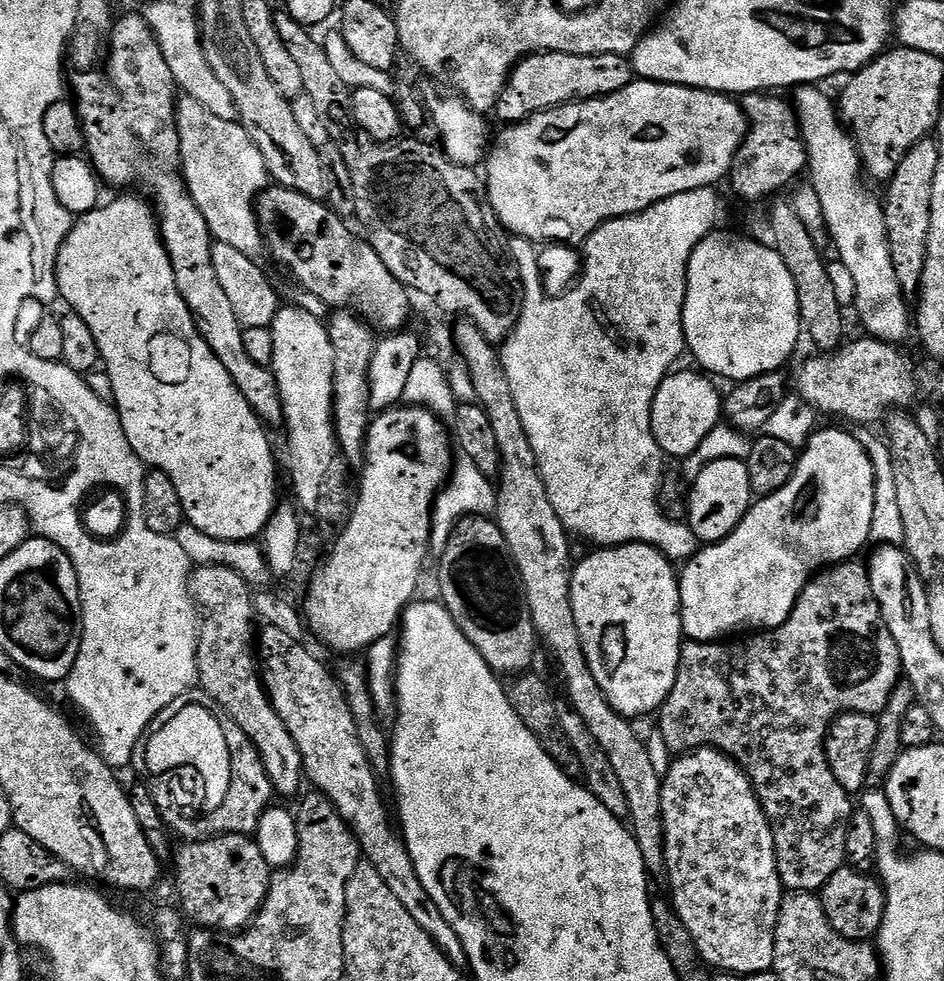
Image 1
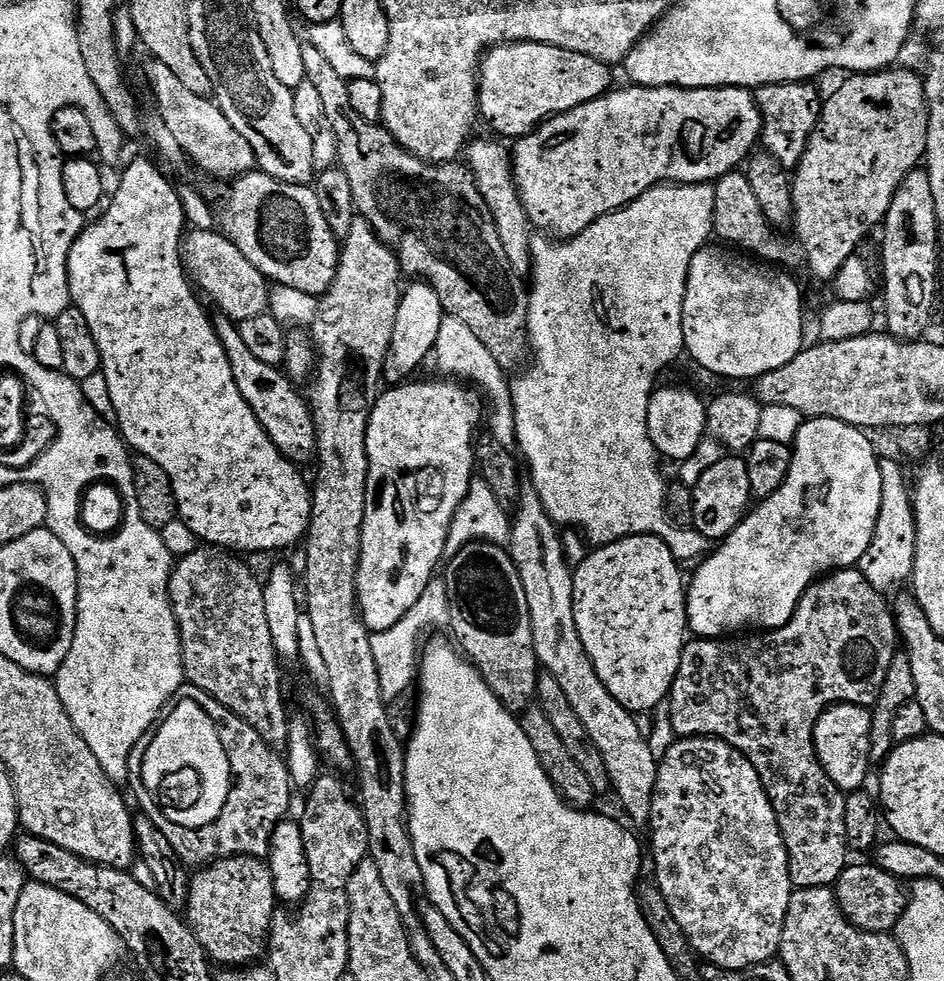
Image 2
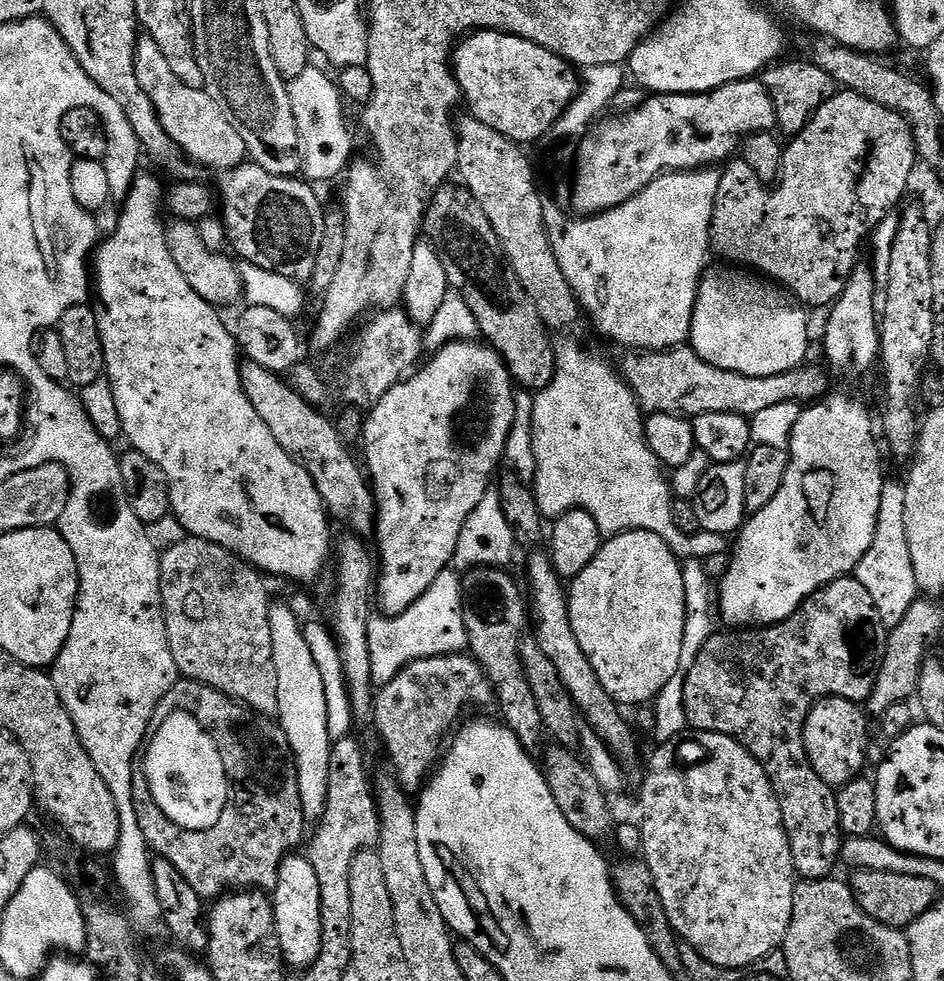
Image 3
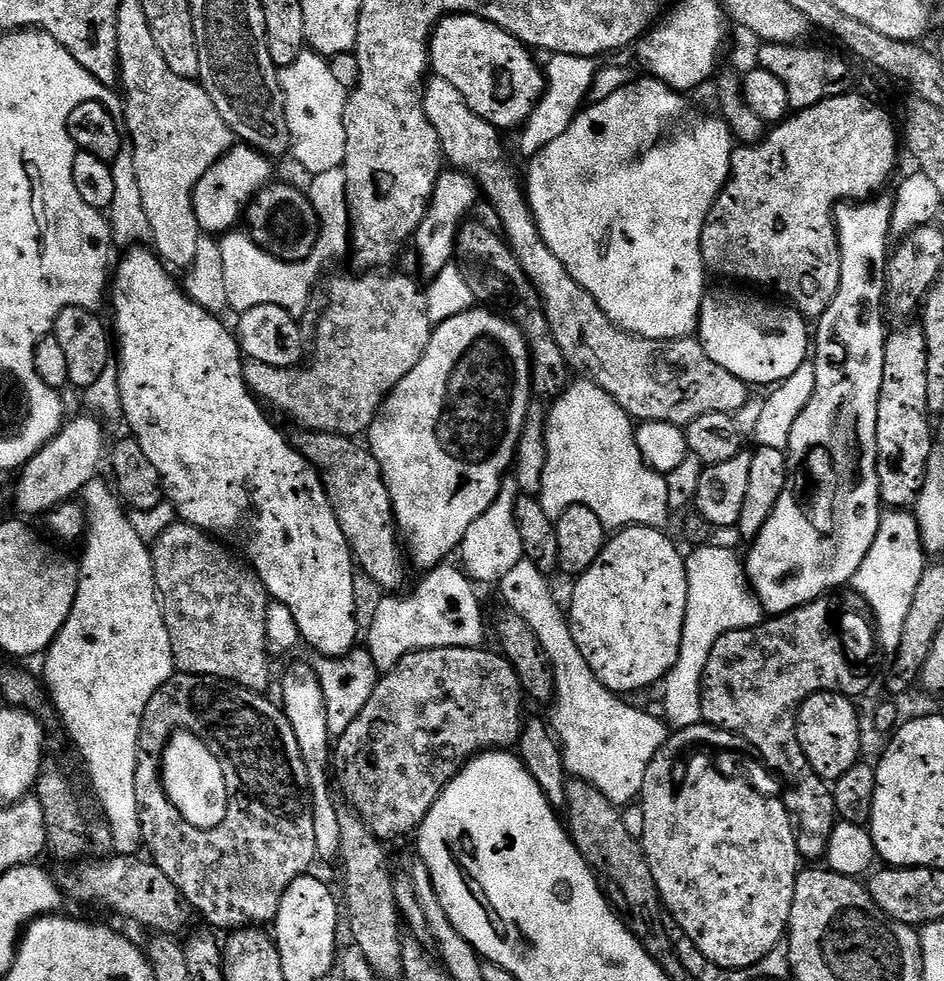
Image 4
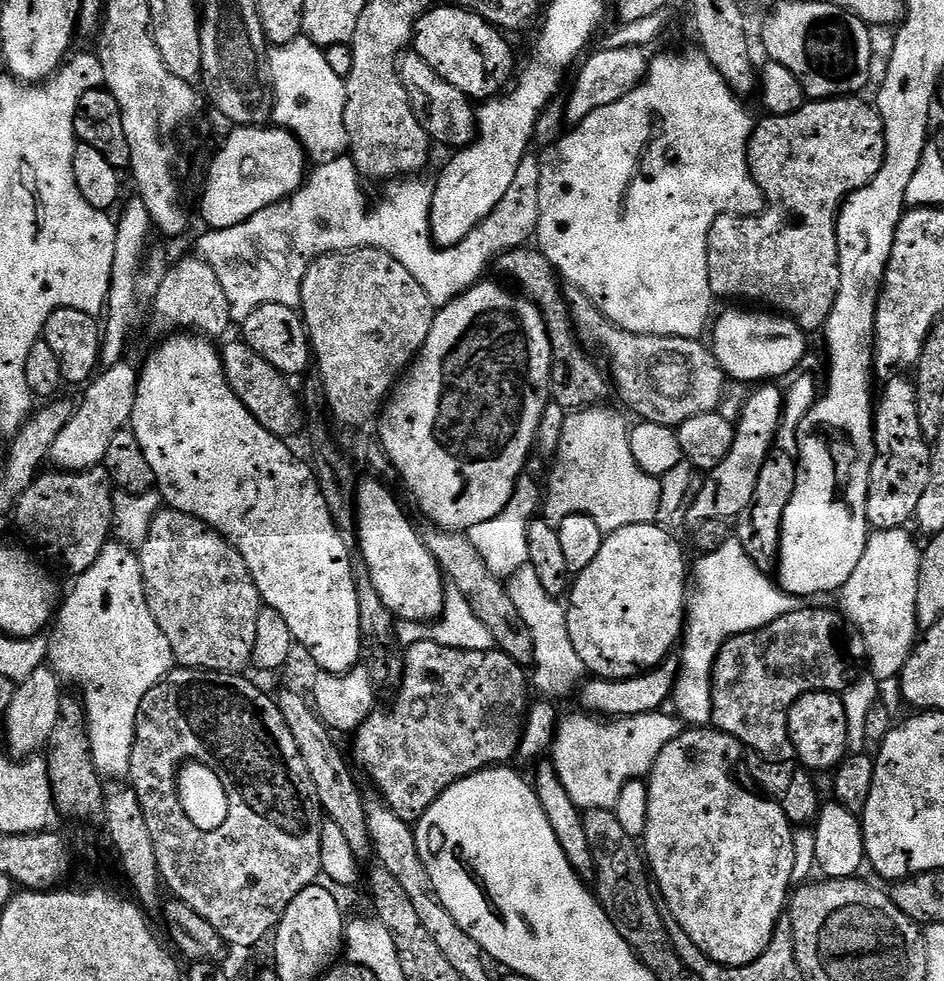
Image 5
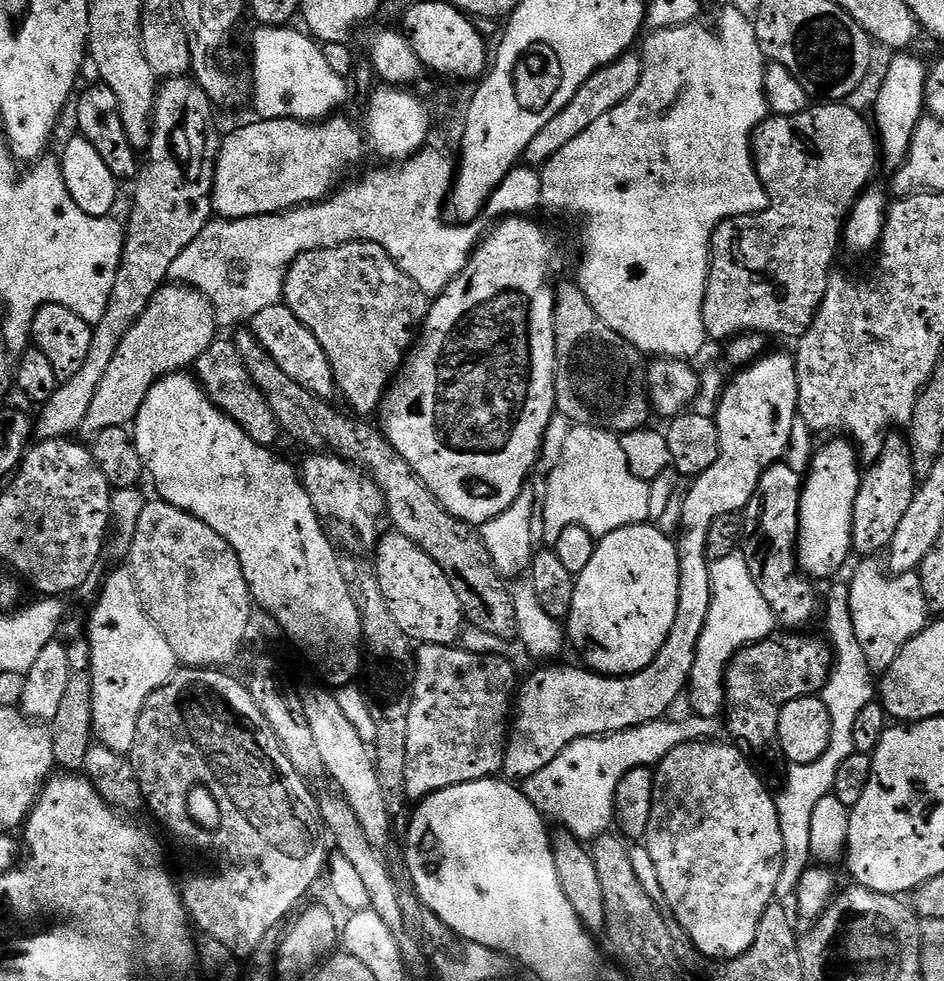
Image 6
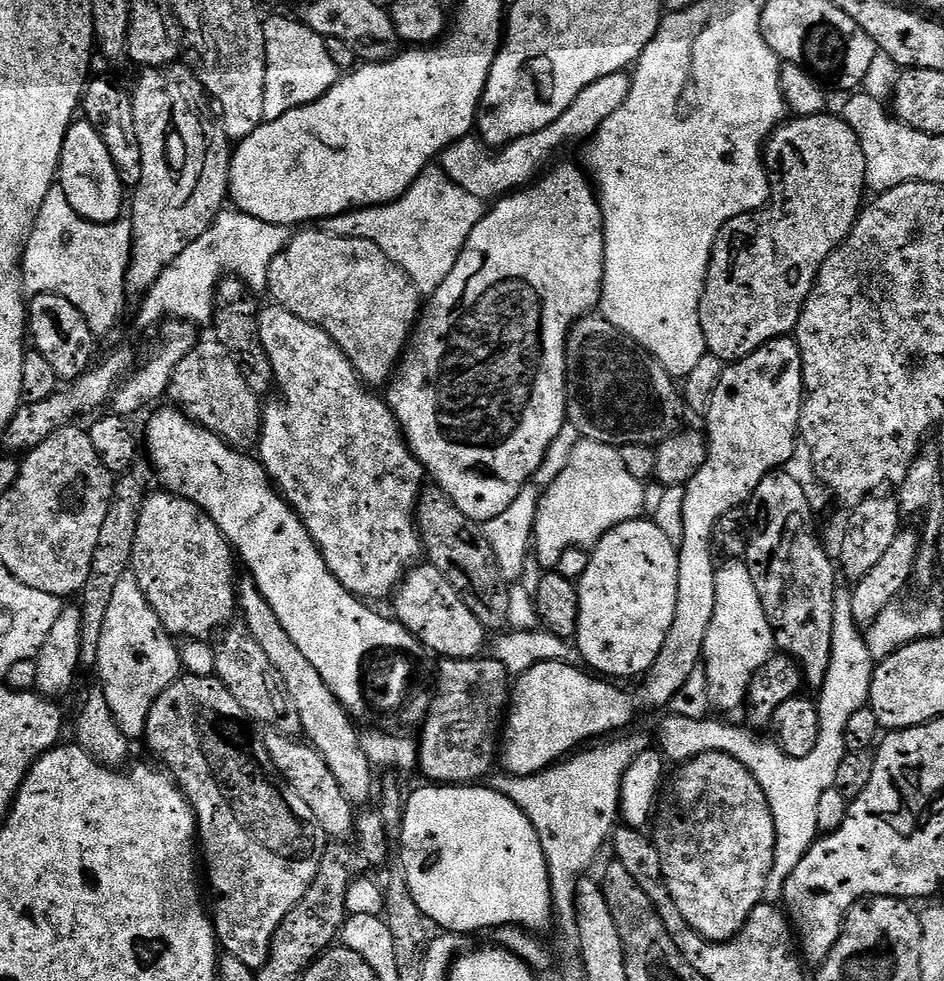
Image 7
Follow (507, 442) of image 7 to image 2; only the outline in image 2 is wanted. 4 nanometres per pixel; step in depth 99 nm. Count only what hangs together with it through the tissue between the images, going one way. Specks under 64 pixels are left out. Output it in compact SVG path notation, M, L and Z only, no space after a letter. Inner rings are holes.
M448 378L439 379L428 380L425 384L405 382L399 386L392 386L387 390L381 391L380 395L376 398L374 410L370 414L370 426L366 430L366 454L368 455L366 514L362 522L360 565L358 566L358 578L356 579L356 600L360 604L360 616L364 619L364 624L371 633L390 630L390 626L396 625L397 622L402 622L402 618L406 618L406 614L422 598L427 584L437 575L438 569L445 559L444 547L446 546L446 538L453 531L452 520L455 521L457 519L456 511L458 510L458 506L462 502L462 498L466 498L466 494L470 490L474 479L474 473L477 471L474 441L478 435L476 427L479 424L481 427L482 421L486 416L485 401L482 399L479 391L473 390L463 383L453 382Z

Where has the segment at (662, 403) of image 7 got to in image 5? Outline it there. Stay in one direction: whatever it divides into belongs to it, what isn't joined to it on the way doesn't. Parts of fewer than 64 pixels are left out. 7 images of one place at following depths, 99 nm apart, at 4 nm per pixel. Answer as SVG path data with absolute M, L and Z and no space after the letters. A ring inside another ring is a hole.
M525 246L523 248L513 248L510 252L501 252L494 261L494 268L497 268L502 275L509 276L517 284L515 287L527 296L542 314L552 347L550 396L555 407L557 404L560 408L568 408L564 410L579 410L603 405L608 392L610 396L609 377L605 375L602 368L602 373L600 373L599 366L588 357L591 355L576 336L576 327L572 324L572 315L568 309L566 292L563 287L560 289L562 280L553 264L535 247Z

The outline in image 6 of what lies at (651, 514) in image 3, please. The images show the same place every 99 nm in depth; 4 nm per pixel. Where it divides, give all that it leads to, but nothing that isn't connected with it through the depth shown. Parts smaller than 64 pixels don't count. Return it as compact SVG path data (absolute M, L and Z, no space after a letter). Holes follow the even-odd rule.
M591 426L569 429L544 492L545 538L555 542L571 524L584 527L591 536L599 538L626 526L645 523L650 514L650 483L634 478L626 454L622 454L620 436Z

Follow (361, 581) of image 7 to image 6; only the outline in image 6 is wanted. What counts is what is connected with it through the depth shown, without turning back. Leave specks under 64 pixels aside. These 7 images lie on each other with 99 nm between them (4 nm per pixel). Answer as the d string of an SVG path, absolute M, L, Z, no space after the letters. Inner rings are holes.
M281 302L274 306L266 306L266 310L261 310L250 321L250 331L270 354L270 358L274 358L274 362L278 362L278 366L282 366L282 370L286 370L286 374L290 374L290 378L298 382L298 386L327 401L333 399L332 395L337 395L338 387L335 377L332 376L330 362L326 358L326 350L318 346L318 338L310 334L308 327L288 309L287 304ZM335 454L323 455L306 457L304 465L299 465L298 468L304 489L310 494L310 502L314 502L314 510L321 520L329 525L337 524L362 547L375 549L382 535L380 519L383 521L386 516L382 490L364 469L349 464L347 460Z

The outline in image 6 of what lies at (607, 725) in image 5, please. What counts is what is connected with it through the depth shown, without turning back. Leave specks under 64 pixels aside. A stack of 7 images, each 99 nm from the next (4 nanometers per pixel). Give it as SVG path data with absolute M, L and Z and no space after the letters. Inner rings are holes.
M694 715L686 722L672 722L668 719L655 720L649 724L634 726L631 732L621 732L611 736L581 736L570 746L566 746L566 750L562 750L562 754L558 754L558 758L554 758L550 766L538 770L538 774L526 777L522 782L522 791L526 799L538 809L541 816L549 821L557 820L560 823L557 825L563 831L574 834L579 840L594 842L600 836L605 835L611 829L608 827L617 819L618 786L626 778L626 774L630 774L630 770L652 768L659 764L662 758L666 758L670 750L695 740L719 740L727 733L727 730L728 721L723 715L714 718Z

